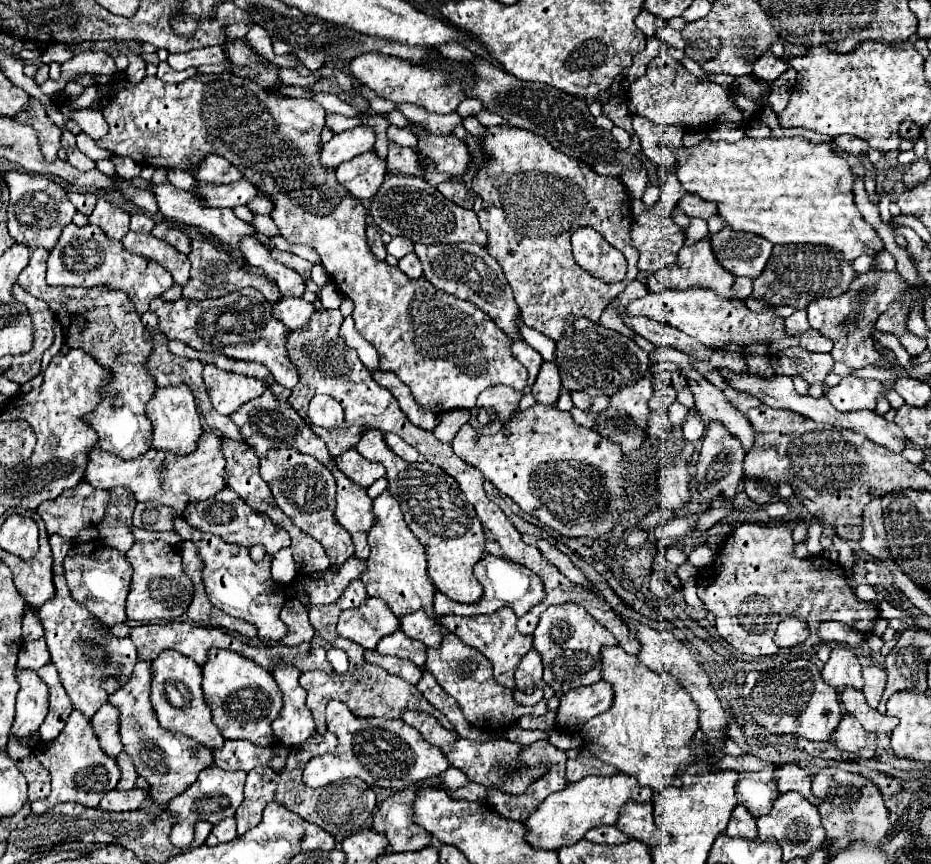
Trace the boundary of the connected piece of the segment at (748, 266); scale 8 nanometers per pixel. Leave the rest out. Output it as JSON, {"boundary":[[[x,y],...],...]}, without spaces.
{"boundary":[[[729,227],[713,233],[709,241],[723,269],[727,269],[731,275],[749,279],[755,279],[759,273],[763,273],[773,249],[767,239],[755,233],[739,233]]]}

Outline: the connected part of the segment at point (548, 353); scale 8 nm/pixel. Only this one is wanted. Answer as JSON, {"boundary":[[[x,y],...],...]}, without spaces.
{"boundary":[[[519,317],[520,331],[523,335],[524,340],[533,349],[535,349],[544,361],[554,362],[556,344],[552,339],[549,339],[542,333],[527,327],[523,320]]]}

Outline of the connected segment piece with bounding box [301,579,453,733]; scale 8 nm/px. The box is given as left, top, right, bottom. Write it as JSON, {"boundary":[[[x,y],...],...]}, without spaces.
{"boundary":[[[355,579],[351,581],[343,595],[331,603],[331,605],[317,605],[317,607],[309,607],[309,619],[311,619],[311,625],[319,631],[319,635],[333,645],[333,647],[339,647],[347,653],[349,657],[349,669],[343,673],[343,675],[335,675],[335,673],[327,673],[327,671],[311,671],[311,673],[303,673],[301,675],[301,687],[307,689],[307,707],[313,711],[313,717],[315,717],[315,723],[319,725],[319,733],[325,733],[327,731],[327,725],[325,725],[325,707],[329,701],[337,699],[337,701],[343,701],[347,703],[349,711],[359,715],[359,717],[385,717],[385,719],[399,719],[405,711],[423,711],[423,713],[429,713],[433,715],[445,729],[453,729],[453,725],[447,721],[447,717],[437,711],[421,693],[415,685],[407,683],[405,679],[397,677],[397,675],[389,675],[385,669],[379,669],[371,663],[367,663],[363,659],[363,647],[361,645],[355,645],[353,641],[349,639],[343,639],[339,637],[339,633],[335,631],[335,625],[337,625],[337,617],[339,613],[345,609],[341,605],[341,601],[349,601],[349,607],[355,607],[355,603],[363,601],[367,597],[365,593],[365,585],[361,579]]]}

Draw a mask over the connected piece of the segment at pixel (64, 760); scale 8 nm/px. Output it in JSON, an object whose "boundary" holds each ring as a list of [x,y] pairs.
{"boundary":[[[71,713],[67,719],[67,725],[63,727],[63,733],[55,741],[39,741],[33,745],[35,757],[39,763],[51,773],[53,779],[53,789],[51,795],[39,801],[31,803],[31,813],[41,815],[49,811],[51,807],[65,803],[65,801],[75,801],[85,807],[99,807],[101,797],[107,791],[113,791],[119,783],[121,769],[115,761],[115,757],[109,757],[101,747],[99,741],[93,733],[93,727],[89,719],[85,719],[81,713]]]}

